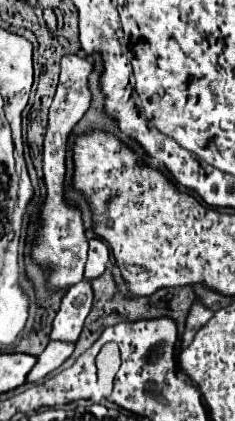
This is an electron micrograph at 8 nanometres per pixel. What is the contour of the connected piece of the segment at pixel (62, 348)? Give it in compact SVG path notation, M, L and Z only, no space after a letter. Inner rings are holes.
M50 341L48 347L44 349L44 353L38 357L38 363L30 371L28 381L38 381L38 379L46 377L48 373L52 373L54 369L58 369L72 355L74 347L76 347L76 343L56 343L56 341Z

